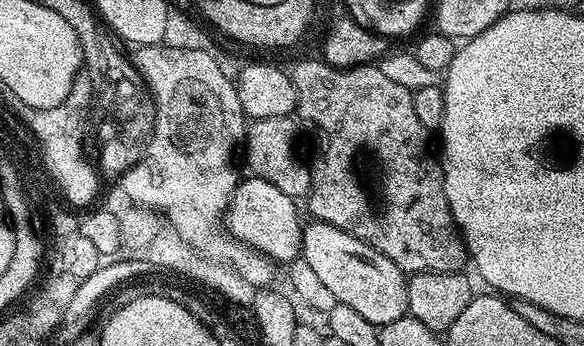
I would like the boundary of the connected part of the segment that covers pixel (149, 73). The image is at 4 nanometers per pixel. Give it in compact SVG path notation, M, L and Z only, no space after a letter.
M142 45L132 55L133 65L140 70L144 84L149 84L155 116L153 118L153 136L149 139L149 152L135 167L125 172L120 178L119 185L123 193L135 205L142 205L148 209L163 211L167 218L167 225L193 242L203 243L210 248L210 253L226 258L227 262L238 265L241 273L251 281L262 282L269 277L269 258L241 242L233 240L228 232L222 231L223 214L233 200L233 191L237 187L239 174L233 166L233 148L238 148L244 138L247 118L241 112L239 95L236 84L225 74L223 65L213 64L207 56L206 50L185 50L167 46Z

